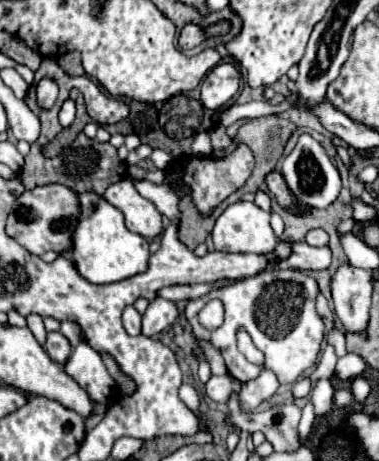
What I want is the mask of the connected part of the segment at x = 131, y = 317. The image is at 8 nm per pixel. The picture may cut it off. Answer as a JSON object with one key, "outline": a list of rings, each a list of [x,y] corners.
{"outline":[[[129,305],[123,311],[123,327],[129,335],[139,335],[141,333],[141,315],[137,313],[137,309],[133,305]]]}

